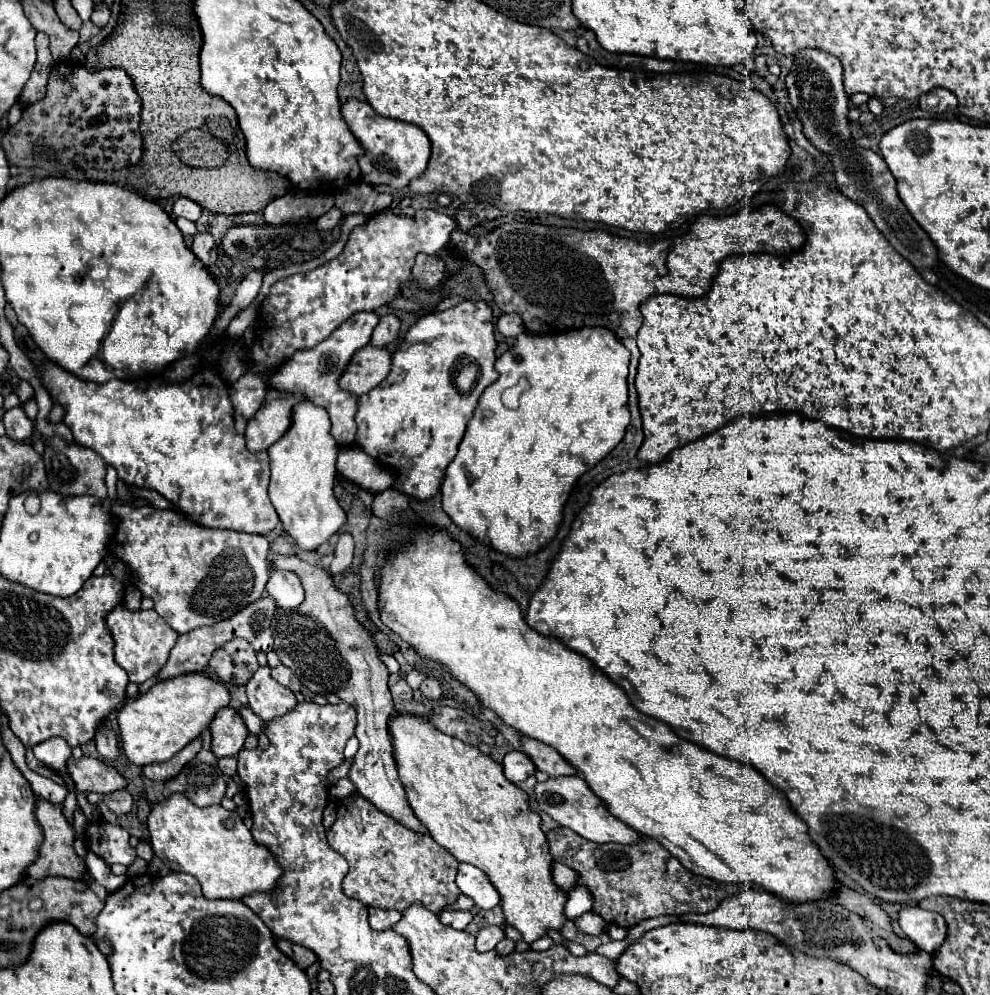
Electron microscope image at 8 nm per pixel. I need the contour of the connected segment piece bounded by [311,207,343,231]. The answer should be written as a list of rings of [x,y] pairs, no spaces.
[[[333,207],[323,217],[319,217],[319,225],[311,225],[311,227],[317,229],[317,231],[331,231],[341,219],[343,219],[343,213],[337,207]]]

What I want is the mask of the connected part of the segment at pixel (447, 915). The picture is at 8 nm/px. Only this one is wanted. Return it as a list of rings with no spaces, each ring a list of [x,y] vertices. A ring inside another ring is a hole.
[[[445,909],[445,911],[441,911],[441,913],[439,913],[439,921],[441,921],[443,925],[453,927],[453,929],[459,929],[459,931],[463,931],[463,929],[469,925],[469,921],[471,921],[471,919],[473,919],[473,917],[471,917],[471,913],[469,913],[469,911]]]

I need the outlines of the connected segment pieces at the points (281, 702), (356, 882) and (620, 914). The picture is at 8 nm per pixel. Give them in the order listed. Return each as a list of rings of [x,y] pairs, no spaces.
[[[269,667],[257,669],[257,673],[245,685],[245,693],[249,699],[249,707],[263,721],[281,717],[297,705],[295,695],[287,687],[283,687],[281,683],[275,683],[271,679]]]
[[[359,795],[337,801],[337,821],[327,829],[327,841],[351,867],[343,881],[343,893],[367,907],[403,911],[419,901],[429,911],[439,913],[451,907],[459,895],[455,885],[459,863],[455,857],[439,847],[431,835],[409,831]]]
[[[555,827],[547,833],[549,853],[555,861],[571,867],[579,881],[593,895],[593,911],[607,923],[633,927],[643,919],[657,915],[683,915],[713,911],[725,897],[733,895],[741,885],[723,885],[687,871],[661,843],[651,837],[635,845],[591,843],[571,829]]]

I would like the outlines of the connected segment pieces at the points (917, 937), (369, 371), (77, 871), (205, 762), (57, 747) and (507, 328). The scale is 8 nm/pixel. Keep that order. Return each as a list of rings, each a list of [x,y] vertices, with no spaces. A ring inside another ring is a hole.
[[[903,907],[899,913],[899,925],[905,935],[927,953],[935,953],[947,937],[945,919],[921,907]]]
[[[361,347],[347,365],[347,371],[339,379],[339,385],[353,395],[363,395],[377,387],[391,369],[391,353],[387,347]]]
[[[39,799],[35,815],[37,815],[39,825],[43,827],[45,839],[43,839],[43,845],[41,845],[41,851],[39,851],[39,859],[27,869],[29,877],[43,879],[43,877],[59,875],[59,877],[69,877],[69,879],[75,879],[75,881],[83,879],[85,877],[85,865],[83,865],[83,859],[73,849],[73,829],[67,823],[67,819],[63,817],[61,805],[53,805],[49,801]]]
[[[201,749],[177,777],[165,781],[163,795],[171,793],[183,793],[199,807],[219,803],[225,795],[225,777],[217,767],[217,757],[209,749]]]
[[[51,737],[51,739],[47,739],[47,741],[39,743],[39,745],[35,745],[35,747],[33,747],[33,753],[35,753],[35,757],[37,757],[41,763],[49,765],[51,769],[65,771],[65,763],[67,763],[67,759],[71,757],[71,747],[67,745],[65,739],[61,739],[61,737]]]
[[[501,315],[499,321],[497,321],[497,329],[501,335],[505,337],[517,337],[519,333],[523,333],[523,321],[519,315]]]

